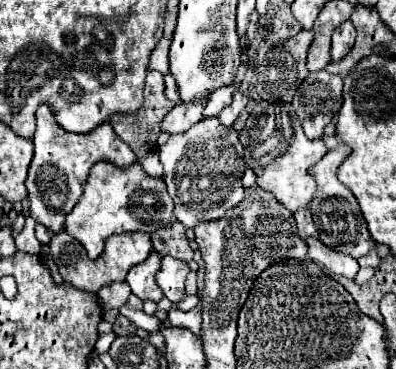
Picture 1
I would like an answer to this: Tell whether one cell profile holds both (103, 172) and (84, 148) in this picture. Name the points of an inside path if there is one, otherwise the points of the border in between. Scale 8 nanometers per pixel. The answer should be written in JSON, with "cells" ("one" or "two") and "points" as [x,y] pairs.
{"cells":"two","points":[[82,190],[85,180],[89,177],[92,167],[97,165],[97,162],[110,162],[118,166],[118,169],[129,169],[130,167]]}

